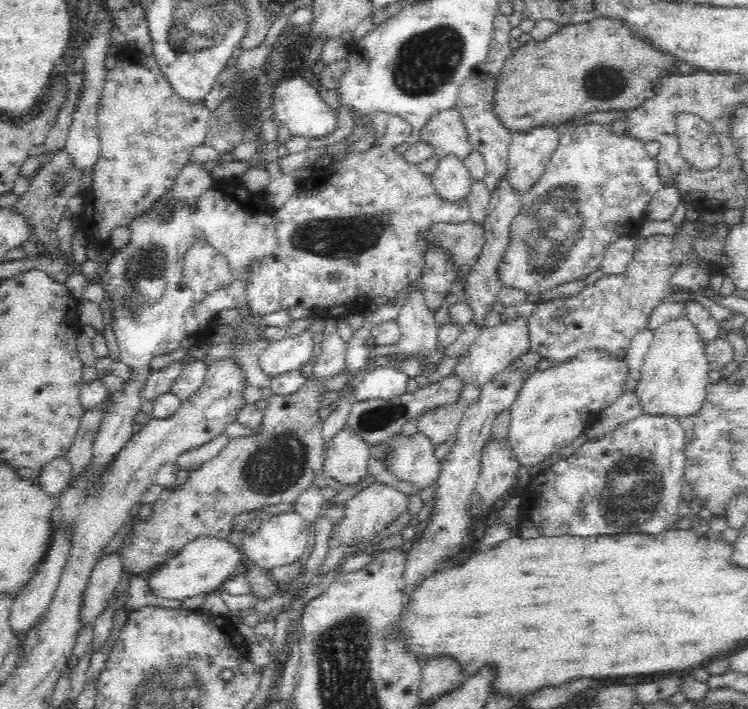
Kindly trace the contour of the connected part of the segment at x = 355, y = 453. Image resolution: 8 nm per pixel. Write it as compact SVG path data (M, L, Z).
M342 429L328 445L321 478L332 478L345 488L357 489L368 476L370 447L358 435Z

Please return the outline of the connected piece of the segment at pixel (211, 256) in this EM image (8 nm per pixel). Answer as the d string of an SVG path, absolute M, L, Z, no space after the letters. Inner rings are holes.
M198 237L193 241L191 248L184 256L184 272L182 272L182 283L193 292L194 300L202 301L211 291L226 287L231 275L227 261L220 253L215 252L206 237Z

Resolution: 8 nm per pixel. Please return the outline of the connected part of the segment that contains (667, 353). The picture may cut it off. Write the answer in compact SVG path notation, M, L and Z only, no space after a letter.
M685 317L667 322L654 331L633 392L640 404L640 415L679 419L696 416L704 410L709 385L708 372L711 370L704 355L704 345Z

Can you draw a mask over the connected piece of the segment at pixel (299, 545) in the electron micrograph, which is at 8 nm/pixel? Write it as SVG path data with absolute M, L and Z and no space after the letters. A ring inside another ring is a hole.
M296 511L263 516L259 528L243 538L243 546L249 561L266 571L298 562L307 548L307 520Z

